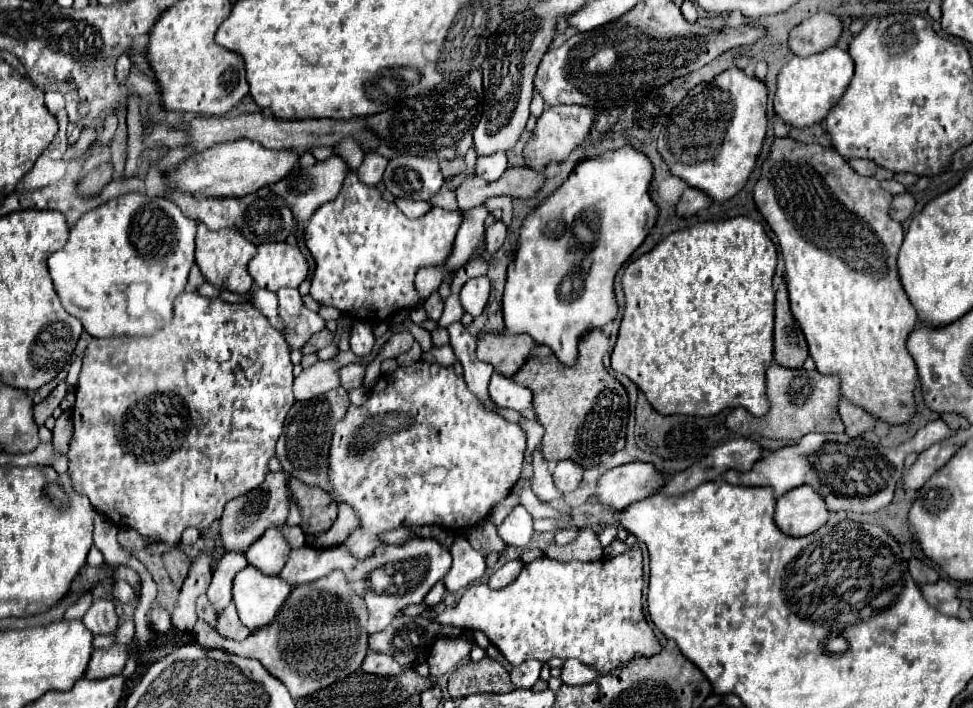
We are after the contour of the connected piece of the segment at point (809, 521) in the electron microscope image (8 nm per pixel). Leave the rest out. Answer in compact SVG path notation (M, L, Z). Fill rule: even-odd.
M801 485L777 499L775 523L787 535L803 537L825 525L829 515L825 499L813 487Z

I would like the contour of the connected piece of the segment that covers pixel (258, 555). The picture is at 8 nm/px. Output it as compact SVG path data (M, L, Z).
M285 525L269 527L253 543L253 547L247 549L247 561L257 565L257 569L261 569L265 573L277 575L281 571L281 567L287 563L289 553L291 553L291 545L283 537L283 527Z

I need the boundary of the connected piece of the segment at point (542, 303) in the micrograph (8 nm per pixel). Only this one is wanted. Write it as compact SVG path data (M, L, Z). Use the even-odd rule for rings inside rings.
M633 147L607 151L601 157L581 161L573 169L569 179L523 221L517 255L513 269L507 273L503 293L503 319L509 333L531 335L535 343L547 345L563 365L573 365L577 361L577 343L581 335L589 329L603 327L617 317L617 299L613 291L615 275L621 265L633 255L633 251L645 241L657 221L659 207L649 195L651 179L653 165L645 153ZM553 219L565 223L561 237L551 237L551 233L547 233L547 225ZM567 277L571 277L573 285L571 297L563 297L559 293L561 283Z

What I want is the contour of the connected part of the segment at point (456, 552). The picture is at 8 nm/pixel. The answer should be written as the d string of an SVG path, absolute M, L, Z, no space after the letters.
M455 541L453 543L453 565L445 575L443 583L449 593L455 593L473 581L481 579L485 573L485 557L475 551L469 541Z

